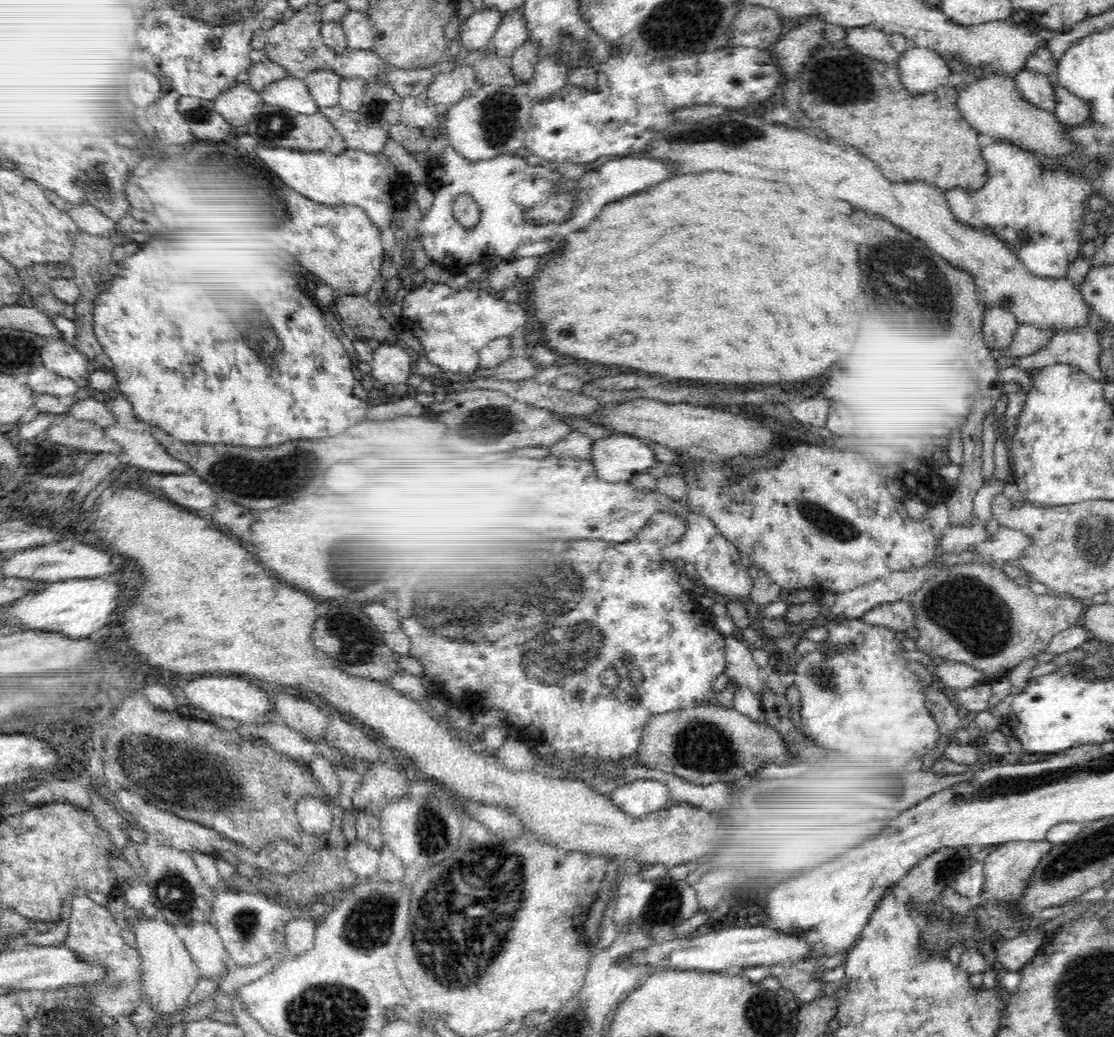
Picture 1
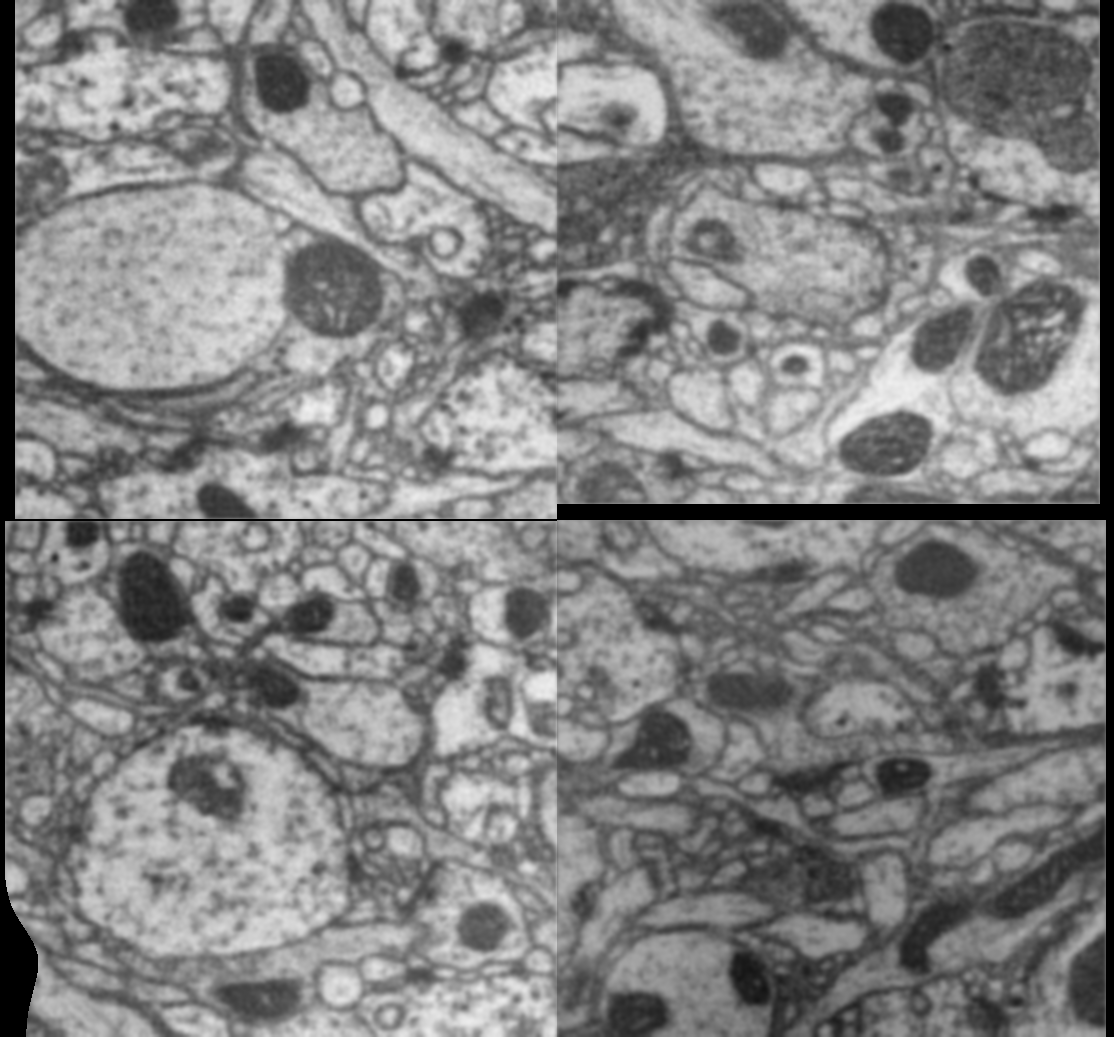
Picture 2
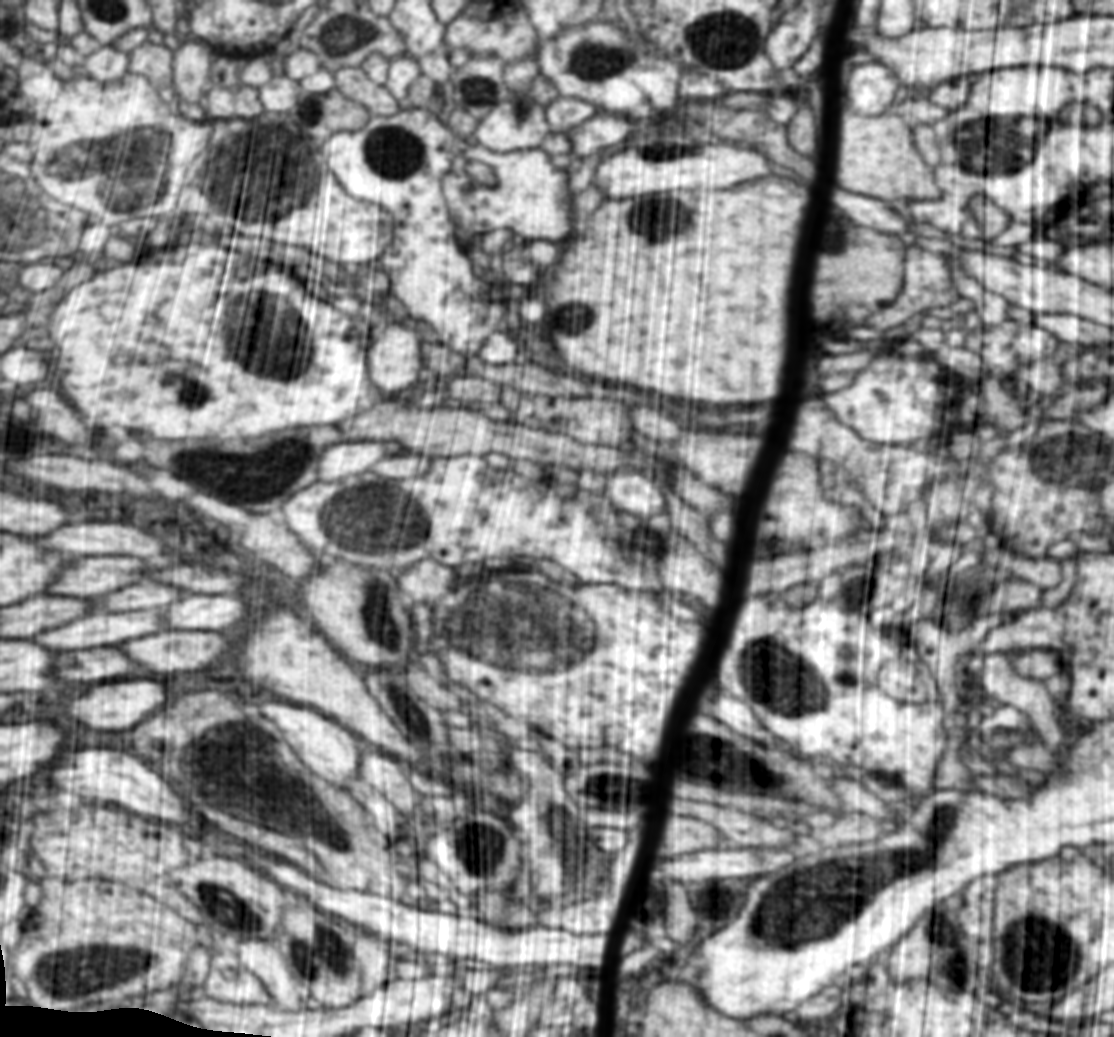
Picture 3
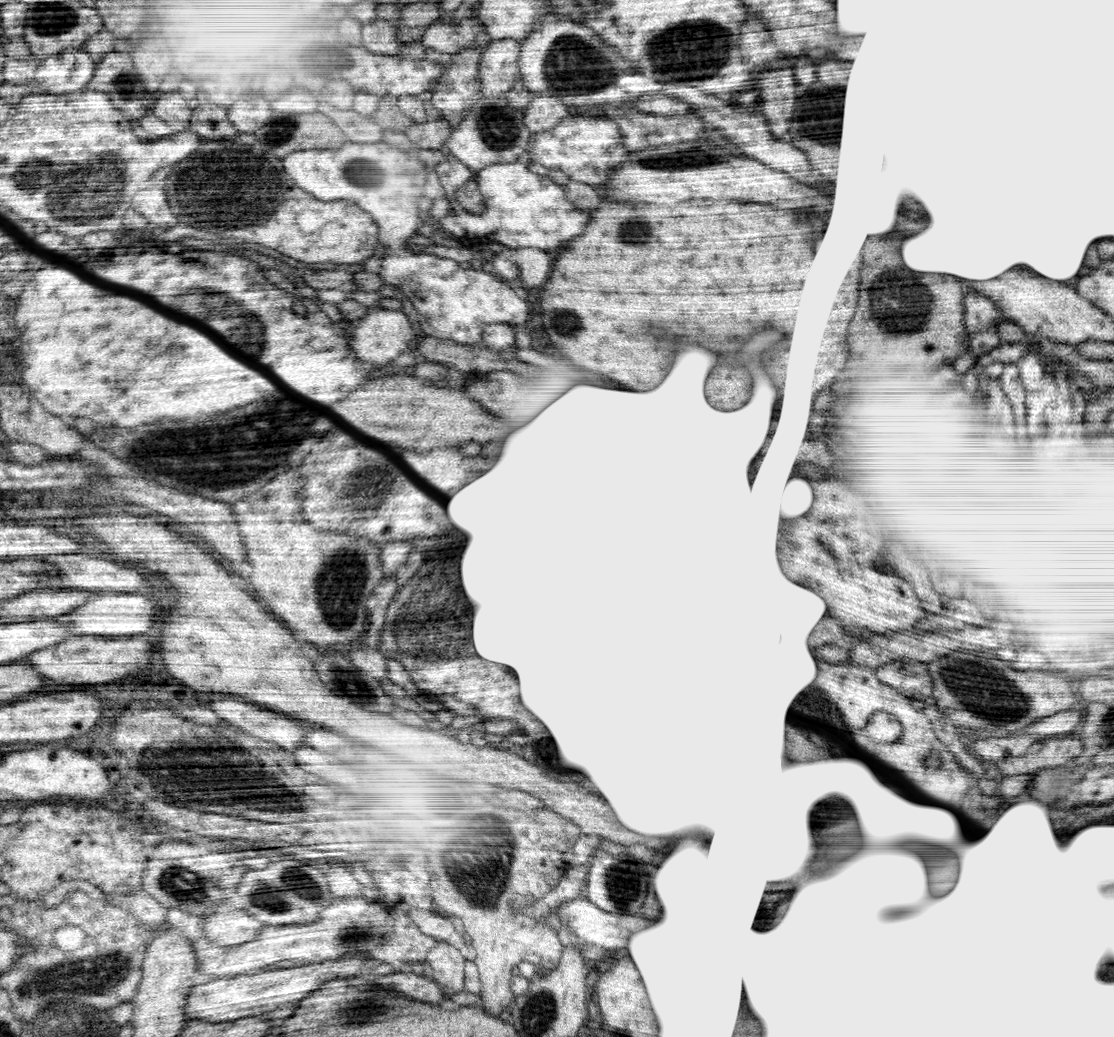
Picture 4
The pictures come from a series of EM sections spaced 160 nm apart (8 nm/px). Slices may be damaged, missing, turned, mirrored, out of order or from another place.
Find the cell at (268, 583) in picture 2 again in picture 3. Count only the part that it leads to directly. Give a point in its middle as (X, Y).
(279, 94)

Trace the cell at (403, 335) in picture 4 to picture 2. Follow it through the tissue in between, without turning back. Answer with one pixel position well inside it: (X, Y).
(402, 842)

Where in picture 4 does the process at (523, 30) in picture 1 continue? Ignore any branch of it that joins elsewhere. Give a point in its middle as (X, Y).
(499, 67)

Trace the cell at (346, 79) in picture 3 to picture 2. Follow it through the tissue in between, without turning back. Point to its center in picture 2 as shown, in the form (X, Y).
(396, 628)

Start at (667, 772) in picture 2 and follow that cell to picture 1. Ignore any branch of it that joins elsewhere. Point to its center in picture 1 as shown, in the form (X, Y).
(648, 796)

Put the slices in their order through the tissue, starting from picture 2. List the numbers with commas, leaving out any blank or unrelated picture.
2, 1, 4, 3

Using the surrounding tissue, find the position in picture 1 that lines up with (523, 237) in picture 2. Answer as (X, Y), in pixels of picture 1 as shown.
(1099, 228)

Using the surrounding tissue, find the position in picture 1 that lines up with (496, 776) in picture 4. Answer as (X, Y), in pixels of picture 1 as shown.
(511, 799)

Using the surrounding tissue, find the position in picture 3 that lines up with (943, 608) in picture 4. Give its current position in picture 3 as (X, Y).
(899, 509)

